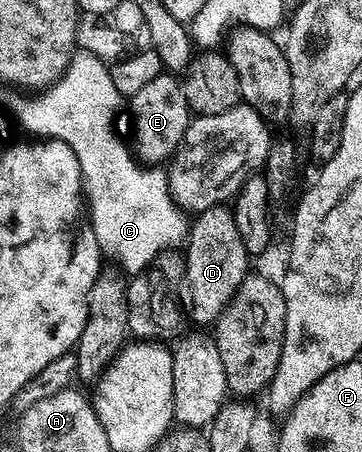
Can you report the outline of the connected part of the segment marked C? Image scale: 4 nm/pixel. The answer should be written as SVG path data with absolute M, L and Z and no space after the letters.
M74 52L69 58L68 69L48 89L36 94L35 104L29 105L29 109L17 109L16 113L21 113L21 117L16 124L34 138L62 141L71 147L71 151L75 151L83 178L83 193L87 198L87 212L102 254L111 253L126 274L141 275L154 264L158 254L169 246L176 246L173 245L176 241L186 240L187 217L169 193L166 170L146 167L134 160L130 146L126 142L124 145L120 135L113 130L117 112L123 109L123 96L115 89L109 68L93 53Z

